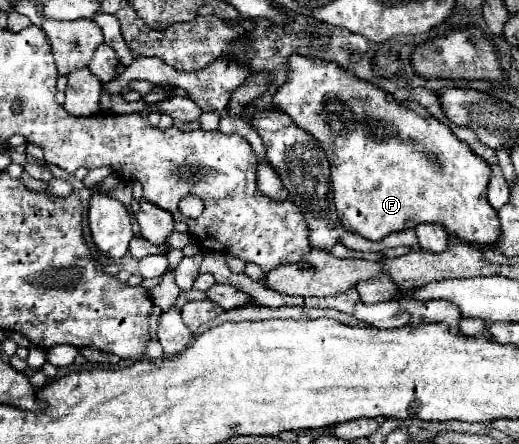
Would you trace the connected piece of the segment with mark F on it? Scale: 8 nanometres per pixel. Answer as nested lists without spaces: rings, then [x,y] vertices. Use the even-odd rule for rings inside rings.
[[[292,54],[288,58],[288,80],[272,98],[274,108],[286,112],[302,130],[310,132],[326,152],[332,168],[334,204],[342,226],[368,240],[380,240],[422,222],[436,222],[446,226],[448,234],[456,234],[464,242],[478,246],[494,244],[500,236],[500,222],[496,210],[486,200],[492,174],[490,166],[418,102],[400,104],[388,100],[388,94],[376,88],[376,84],[356,80],[356,76],[342,70],[344,68],[336,68],[336,64],[320,58]]]

